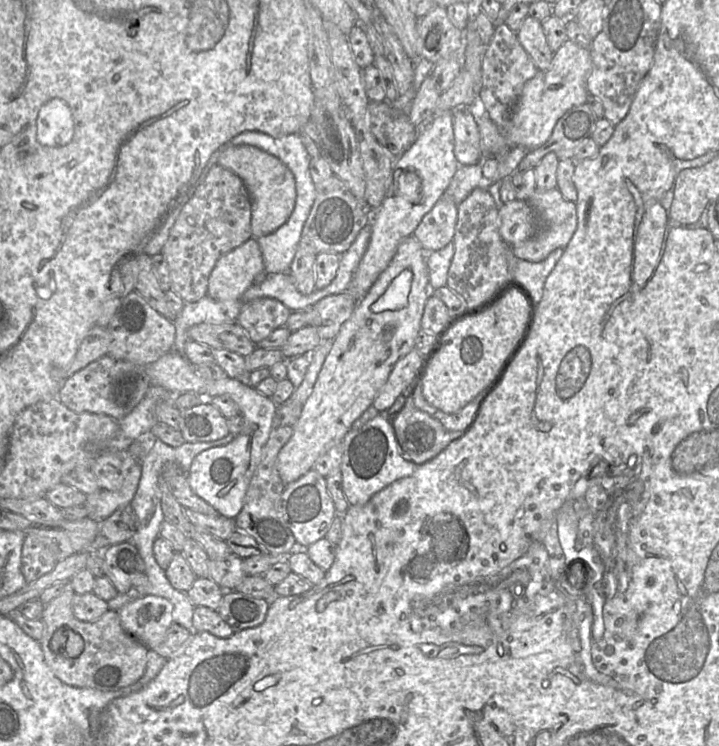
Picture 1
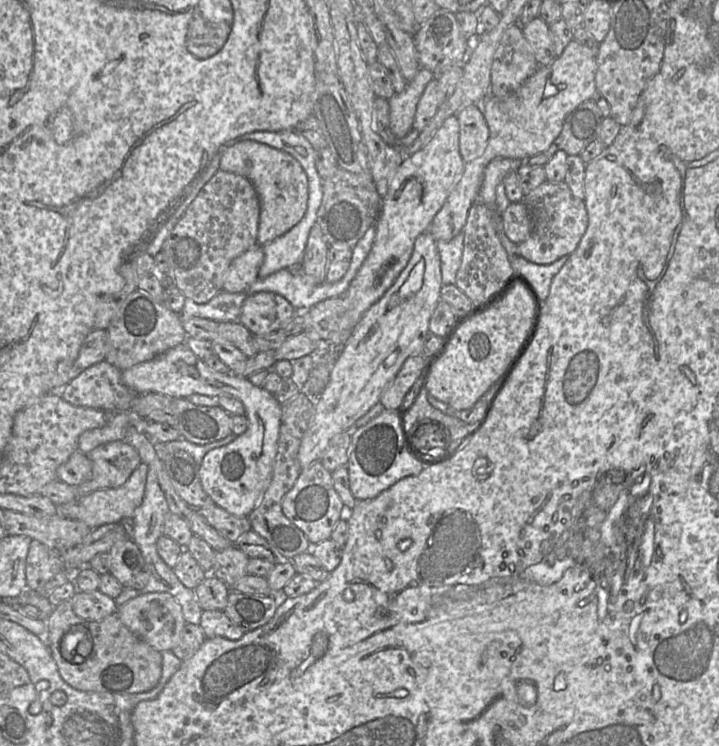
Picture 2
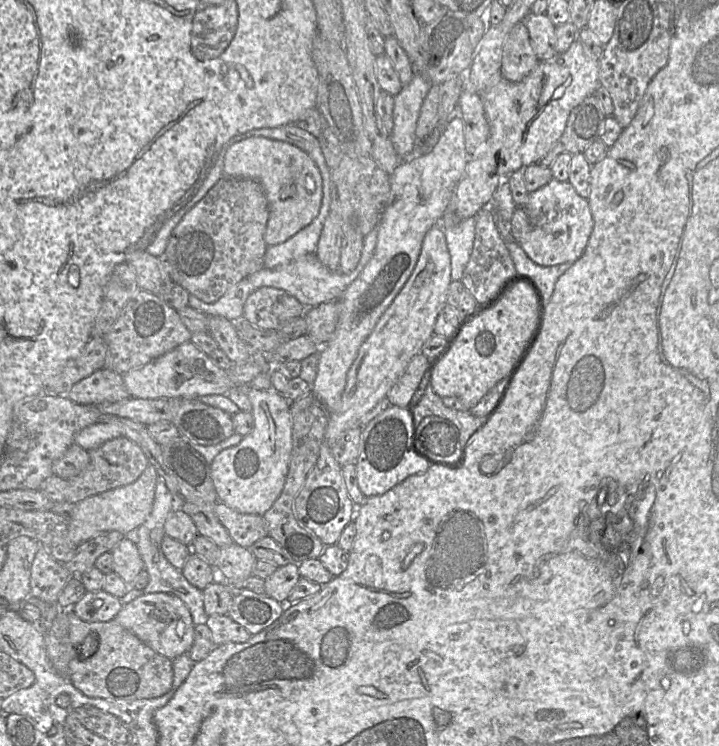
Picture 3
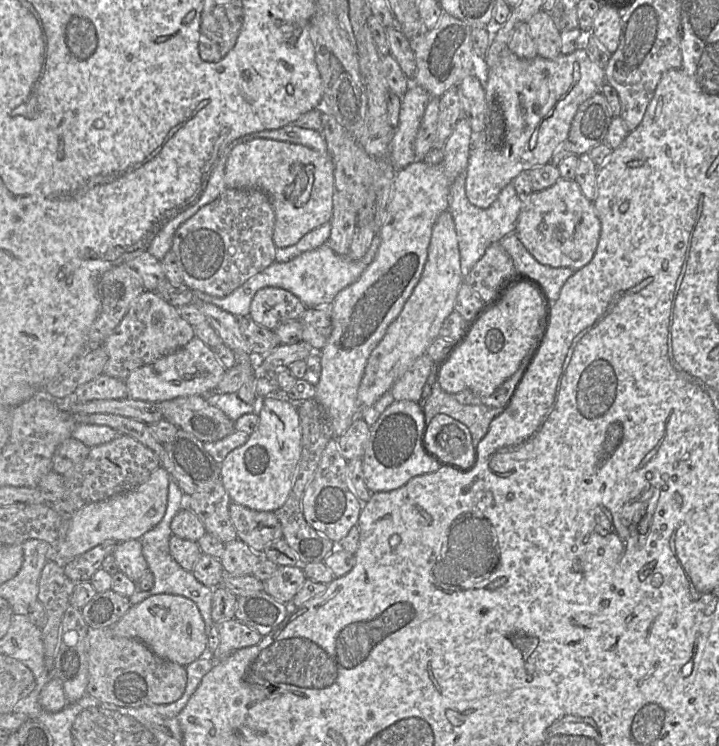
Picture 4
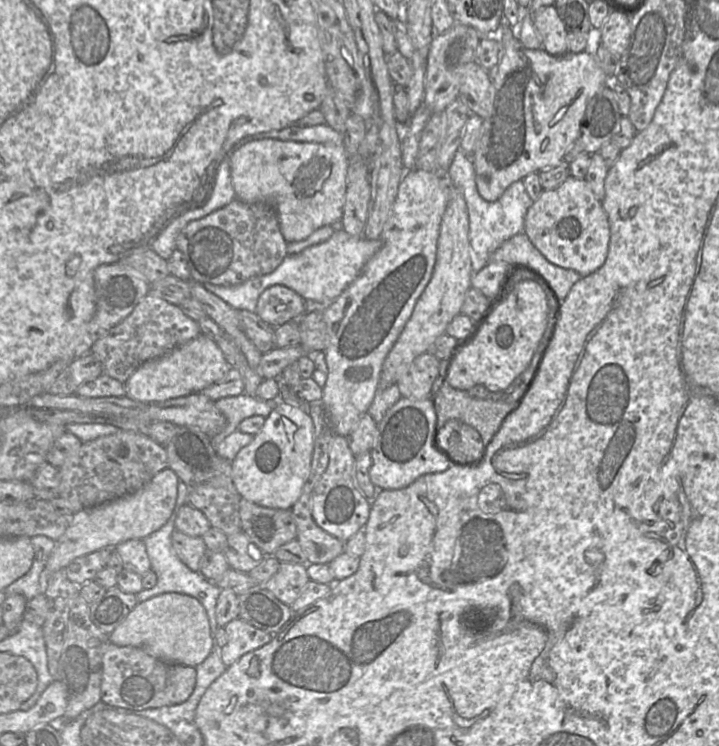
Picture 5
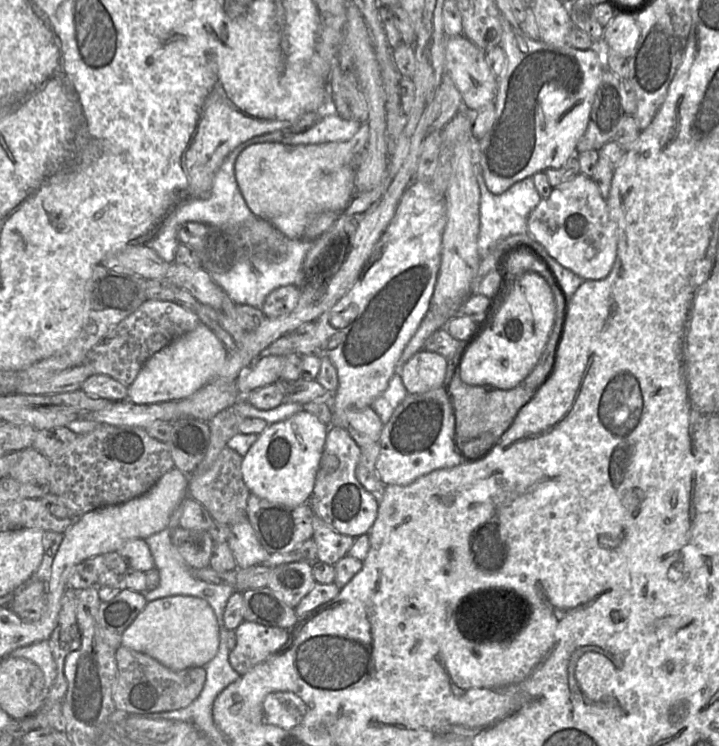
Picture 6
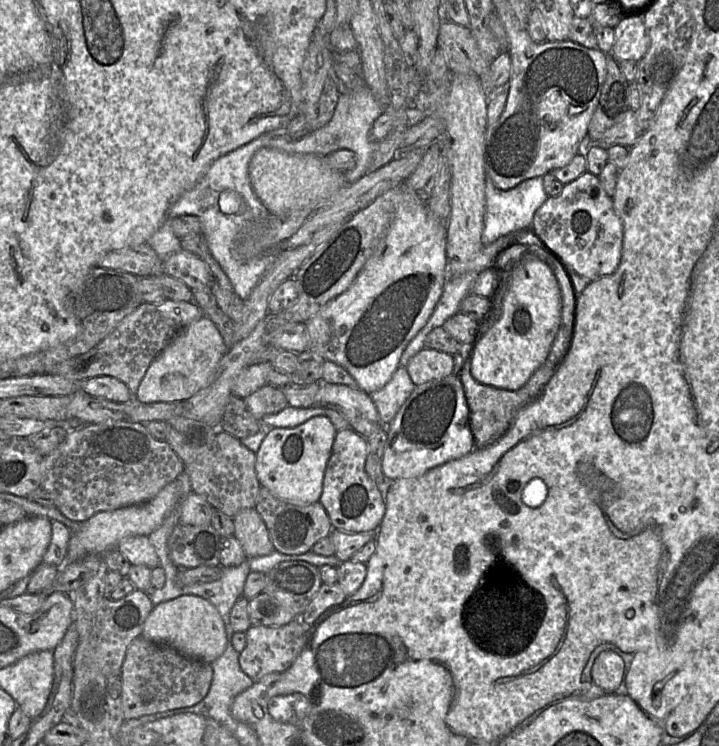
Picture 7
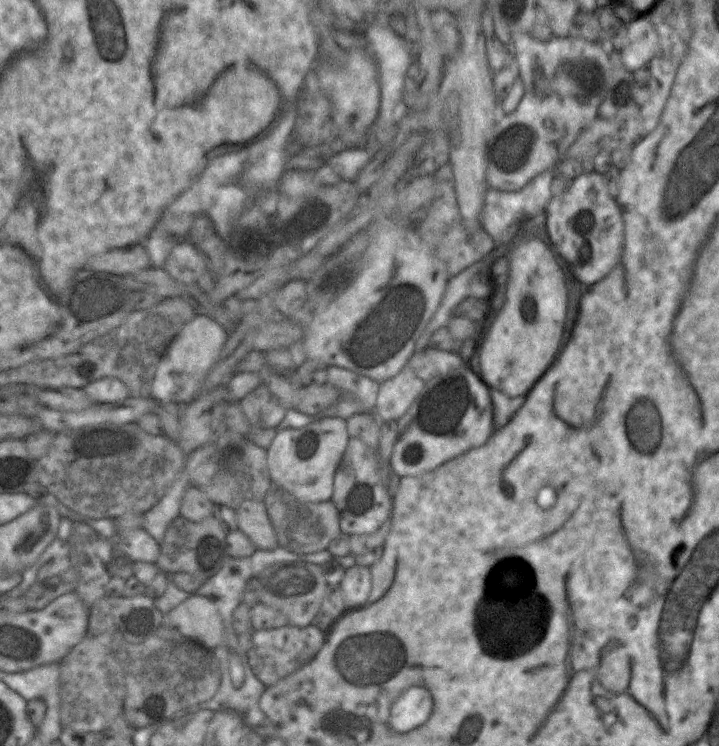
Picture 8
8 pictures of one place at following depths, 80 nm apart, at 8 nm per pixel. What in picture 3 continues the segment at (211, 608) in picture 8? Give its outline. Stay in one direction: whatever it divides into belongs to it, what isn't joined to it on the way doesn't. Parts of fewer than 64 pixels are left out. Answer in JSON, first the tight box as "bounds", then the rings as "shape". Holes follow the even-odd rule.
{"bounds":[115,594,195,660],"shape":[[[143,594],[123,605],[115,620],[155,652],[171,660],[187,654],[194,642],[195,624],[191,613],[186,604],[173,594]]]}

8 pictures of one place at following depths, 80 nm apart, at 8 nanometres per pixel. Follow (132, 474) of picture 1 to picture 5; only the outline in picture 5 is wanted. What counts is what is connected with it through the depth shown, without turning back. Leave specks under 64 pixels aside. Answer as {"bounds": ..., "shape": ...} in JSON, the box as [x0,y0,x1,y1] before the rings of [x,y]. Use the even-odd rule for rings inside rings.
{"bounds":[46,468,179,575],"shape":[[[166,468],[136,492],[110,502],[83,509],[72,515],[69,526],[56,541],[46,569],[49,575],[63,570],[75,559],[104,548],[115,548],[131,539],[144,539],[160,529],[171,517],[177,501],[179,478]]]}

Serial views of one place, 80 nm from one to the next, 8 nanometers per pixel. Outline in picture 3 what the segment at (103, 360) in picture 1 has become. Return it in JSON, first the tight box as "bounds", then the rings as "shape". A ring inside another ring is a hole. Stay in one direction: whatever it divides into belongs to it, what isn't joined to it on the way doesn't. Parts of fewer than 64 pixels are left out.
{"bounds":[67,367,130,405],"shape":[[[103,367],[74,384],[67,397],[82,405],[101,405],[128,399],[130,394],[123,375]]]}

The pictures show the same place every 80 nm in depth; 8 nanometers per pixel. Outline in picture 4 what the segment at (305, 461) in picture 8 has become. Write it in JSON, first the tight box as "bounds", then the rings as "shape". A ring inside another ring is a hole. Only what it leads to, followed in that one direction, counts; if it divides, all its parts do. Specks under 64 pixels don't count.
{"bounds":[220,393,302,512],"shape":[[[275,393],[264,398],[260,409],[256,409],[255,414],[259,416],[258,428],[244,445],[231,451],[220,464],[221,482],[231,502],[256,511],[274,512],[289,496],[301,456],[302,435],[299,416],[296,404]]]}

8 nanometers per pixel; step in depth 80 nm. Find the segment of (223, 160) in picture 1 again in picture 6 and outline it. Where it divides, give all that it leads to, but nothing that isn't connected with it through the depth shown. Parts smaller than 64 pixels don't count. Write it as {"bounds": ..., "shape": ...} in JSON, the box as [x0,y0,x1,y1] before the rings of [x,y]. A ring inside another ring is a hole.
{"bounds":[235,124,369,239],"shape":[[[362,124],[355,136],[347,141],[313,145],[287,145],[278,142],[253,144],[246,147],[235,162],[235,179],[248,208],[257,217],[268,221],[289,239],[303,237],[310,221],[323,212],[342,212],[355,196],[355,169],[359,156],[369,141],[369,126]]]}

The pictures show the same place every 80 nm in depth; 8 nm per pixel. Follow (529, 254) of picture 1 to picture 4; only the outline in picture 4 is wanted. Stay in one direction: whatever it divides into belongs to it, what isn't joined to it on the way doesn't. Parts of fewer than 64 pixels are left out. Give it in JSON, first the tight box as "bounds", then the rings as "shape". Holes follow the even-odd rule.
{"bounds":[514,178,601,271],"shape":[[[560,178],[554,185],[532,193],[528,202],[523,204],[514,233],[539,263],[577,271],[594,257],[601,234],[601,221],[594,203],[585,197],[579,184],[572,179]]]}

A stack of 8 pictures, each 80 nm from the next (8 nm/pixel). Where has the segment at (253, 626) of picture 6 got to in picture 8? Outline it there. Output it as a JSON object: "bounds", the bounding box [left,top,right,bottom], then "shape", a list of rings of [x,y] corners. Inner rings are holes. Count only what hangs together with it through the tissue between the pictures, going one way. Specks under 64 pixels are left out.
{"bounds":[245,624,326,687],"shape":[[[288,624],[280,628],[255,630],[252,647],[245,653],[245,659],[257,679],[269,687],[308,664],[323,647],[326,634],[313,625],[298,627]]]}

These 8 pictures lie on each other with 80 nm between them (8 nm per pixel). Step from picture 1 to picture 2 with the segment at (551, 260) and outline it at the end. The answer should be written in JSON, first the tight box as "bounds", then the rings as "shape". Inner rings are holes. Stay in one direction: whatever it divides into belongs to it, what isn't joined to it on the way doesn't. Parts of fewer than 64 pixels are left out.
{"bounds":[511,255,569,302],"shape":[[[517,255],[511,260],[514,271],[524,274],[536,289],[542,302],[549,294],[553,277],[560,271],[569,256],[563,256],[551,264],[536,264]]]}

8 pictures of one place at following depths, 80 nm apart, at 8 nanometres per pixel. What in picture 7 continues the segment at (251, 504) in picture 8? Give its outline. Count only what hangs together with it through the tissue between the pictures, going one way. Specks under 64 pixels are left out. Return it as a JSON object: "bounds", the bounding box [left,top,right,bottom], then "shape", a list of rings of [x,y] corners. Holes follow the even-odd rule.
{"bounds":[233,508,274,559],"shape":[[[255,508],[245,509],[233,519],[233,536],[241,544],[247,559],[270,555],[274,552],[267,527]]]}

